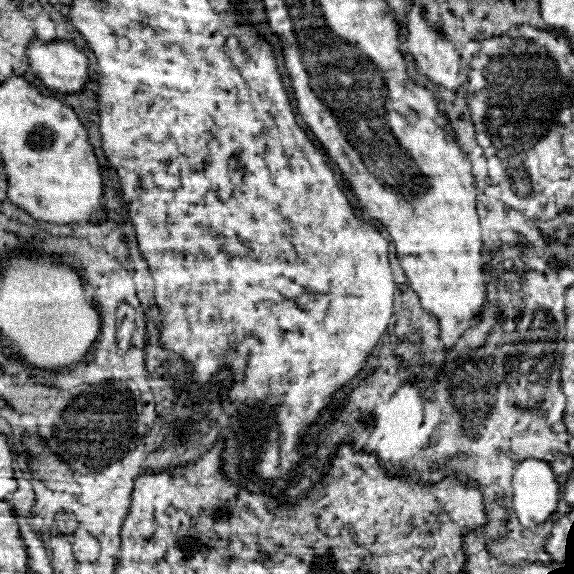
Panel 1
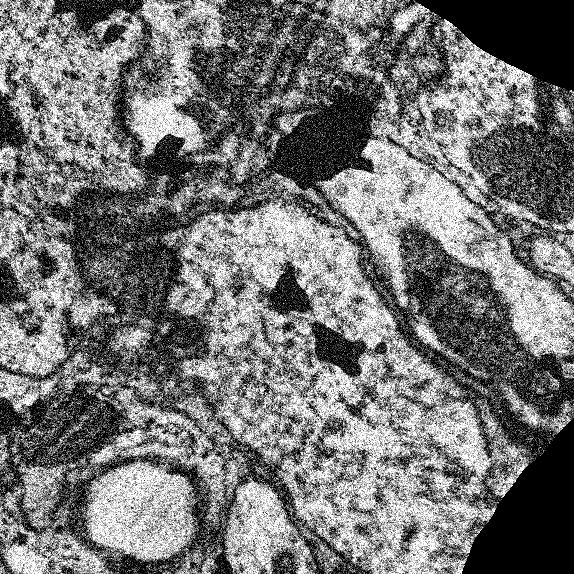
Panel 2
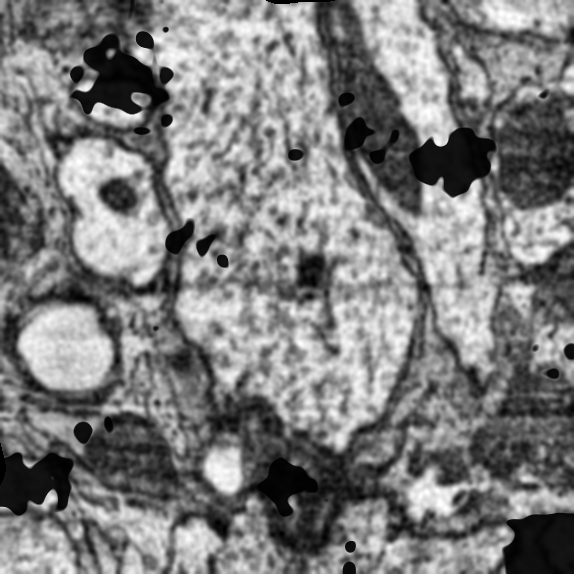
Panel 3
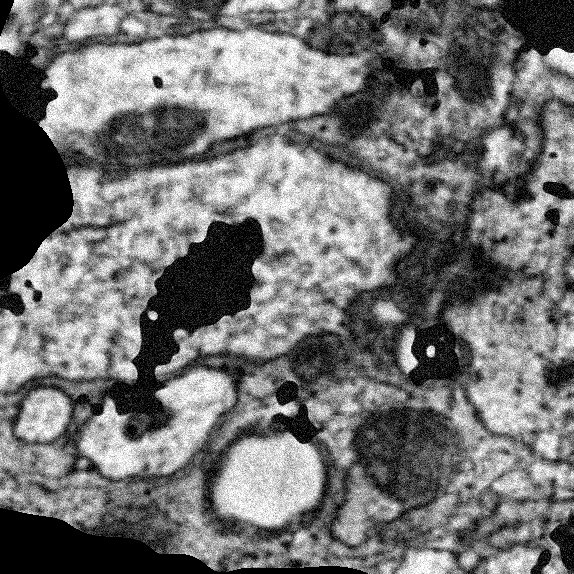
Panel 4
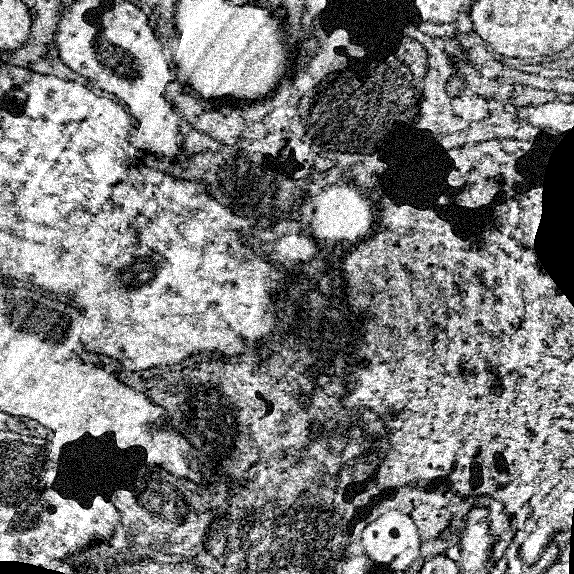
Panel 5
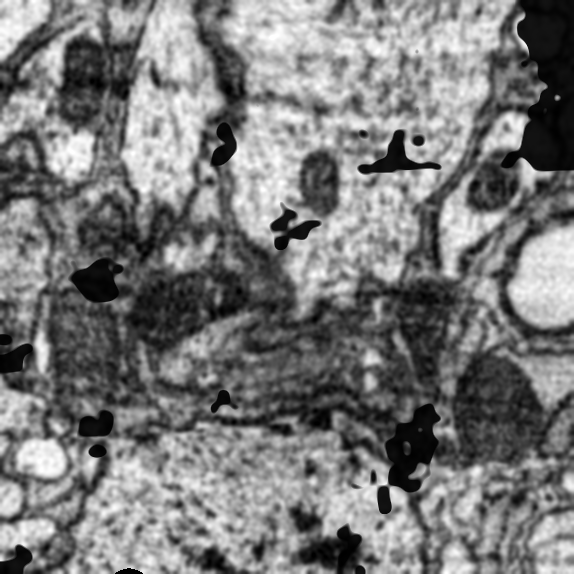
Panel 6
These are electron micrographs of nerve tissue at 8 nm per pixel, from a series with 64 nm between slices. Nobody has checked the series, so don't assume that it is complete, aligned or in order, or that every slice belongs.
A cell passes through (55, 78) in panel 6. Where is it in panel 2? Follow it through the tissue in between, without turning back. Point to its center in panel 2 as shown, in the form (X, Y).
(501, 117)

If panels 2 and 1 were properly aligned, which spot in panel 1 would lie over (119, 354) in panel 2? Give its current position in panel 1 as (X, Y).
(183, 417)

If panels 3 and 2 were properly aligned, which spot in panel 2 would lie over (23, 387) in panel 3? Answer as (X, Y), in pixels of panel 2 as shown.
(71, 536)

